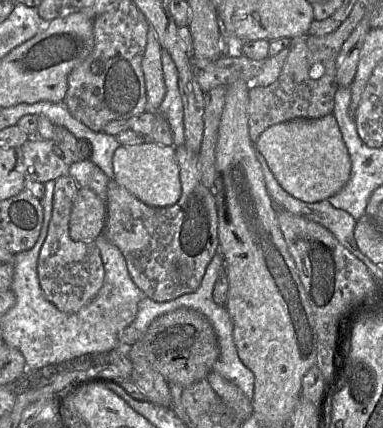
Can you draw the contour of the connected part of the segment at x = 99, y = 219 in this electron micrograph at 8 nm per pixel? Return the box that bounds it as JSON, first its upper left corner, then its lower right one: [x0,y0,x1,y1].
[69,188,106,241]

